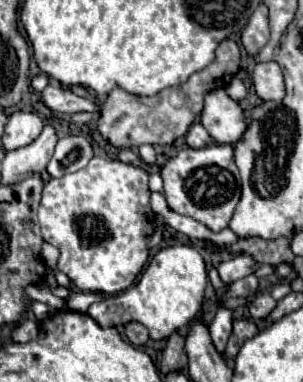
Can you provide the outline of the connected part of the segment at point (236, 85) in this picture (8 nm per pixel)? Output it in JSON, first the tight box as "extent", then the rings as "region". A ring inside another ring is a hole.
{"extent":[226,76,246,100],"region":[[[234,76],[234,80],[228,84],[226,92],[230,94],[230,98],[234,98],[234,100],[242,100],[242,98],[246,96],[246,86],[244,86],[244,82],[242,82],[240,78]]]}

